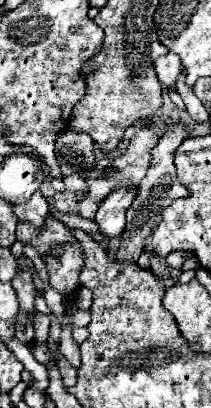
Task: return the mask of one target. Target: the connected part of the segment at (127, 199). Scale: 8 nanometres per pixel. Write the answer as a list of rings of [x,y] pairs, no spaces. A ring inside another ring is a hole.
[[[124,184],[114,188],[108,198],[104,198],[98,206],[96,212],[96,222],[100,226],[100,234],[114,238],[120,236],[124,226],[126,226],[126,210],[132,204],[132,200],[138,194],[138,186],[136,184]]]

